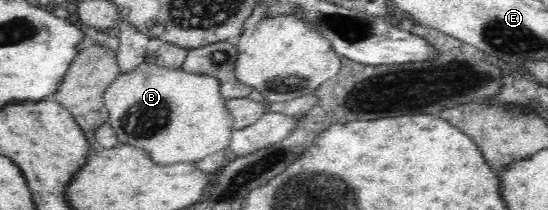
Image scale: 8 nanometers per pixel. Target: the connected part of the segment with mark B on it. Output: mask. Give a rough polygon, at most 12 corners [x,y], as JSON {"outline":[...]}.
{"outline":[[143,61],[105,90],[158,164],[229,148],[217,76]]}

